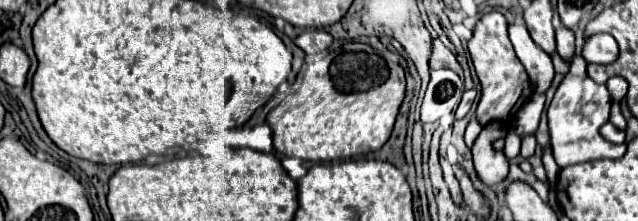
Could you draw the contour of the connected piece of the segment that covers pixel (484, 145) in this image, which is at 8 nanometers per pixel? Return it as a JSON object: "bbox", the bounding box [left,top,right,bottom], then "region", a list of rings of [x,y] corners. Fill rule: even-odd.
{"bbox":[472,121,508,184],"region":[[[492,121],[482,128],[478,138],[474,140],[472,154],[474,154],[474,166],[478,176],[488,184],[502,182],[508,176],[508,162],[506,156],[498,150],[494,150],[494,142],[507,134],[507,128],[502,122]]]}

